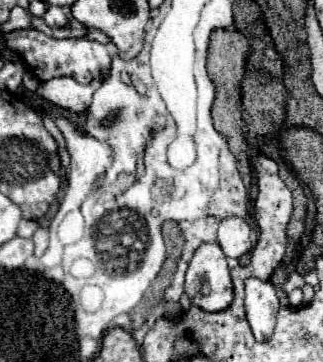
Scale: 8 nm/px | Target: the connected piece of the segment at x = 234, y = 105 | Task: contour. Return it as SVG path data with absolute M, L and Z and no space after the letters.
M216 29L210 35L210 47L208 47L208 75L216 85L216 99L212 105L212 117L214 117L214 127L218 133L222 133L228 139L230 151L236 155L240 163L242 177L246 183L250 183L250 163L246 157L248 145L242 133L242 103L240 103L240 83L244 77L244 65L250 55L250 45L246 37L240 31L230 31L230 29Z

